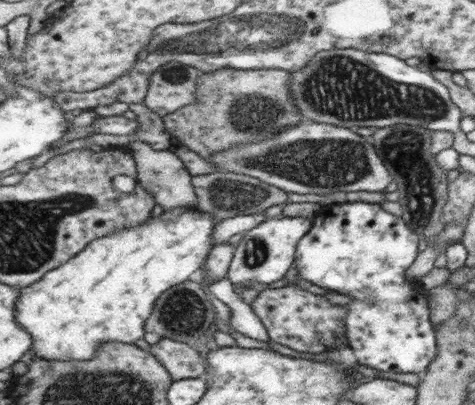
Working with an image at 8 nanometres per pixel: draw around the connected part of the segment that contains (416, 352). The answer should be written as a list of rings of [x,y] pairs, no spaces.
[[[363,201],[324,206],[313,218],[315,226],[311,226],[311,234],[299,242],[299,258],[295,258],[294,267],[299,278],[306,280],[309,286],[315,284],[351,297],[350,302],[345,304],[345,336],[357,363],[376,371],[421,375],[435,354],[435,332],[429,322],[417,320],[421,318],[419,312],[423,304],[415,304],[411,300],[415,294],[411,284],[403,278],[403,272],[417,254],[417,234],[403,224],[402,217],[381,210],[378,204]]]

